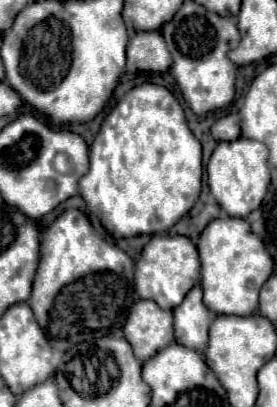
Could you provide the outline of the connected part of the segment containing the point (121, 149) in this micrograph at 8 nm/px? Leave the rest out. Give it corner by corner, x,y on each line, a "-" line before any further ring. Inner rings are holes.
145,83
131,89
105,117
91,145
89,157
91,167
79,179
79,193
85,199
87,209
101,219
107,233
115,239
165,233
197,203
201,195
201,143
187,127
183,107
175,95
161,85

